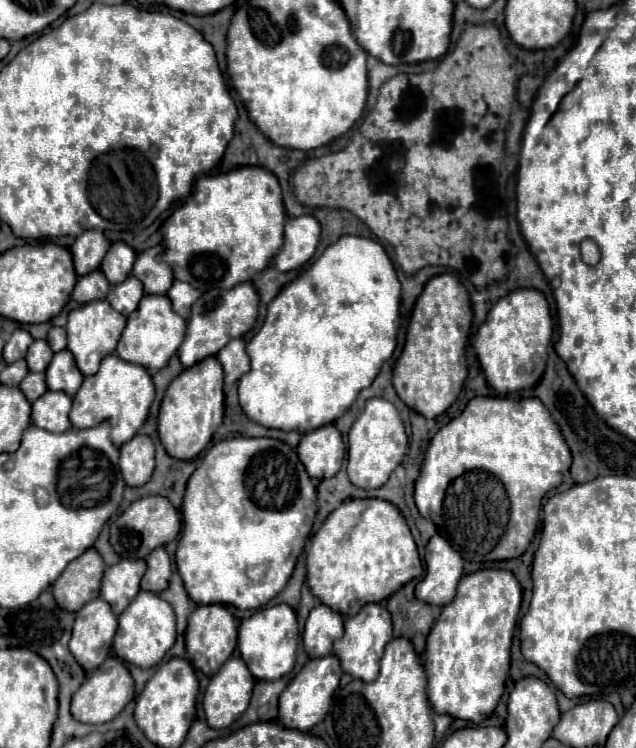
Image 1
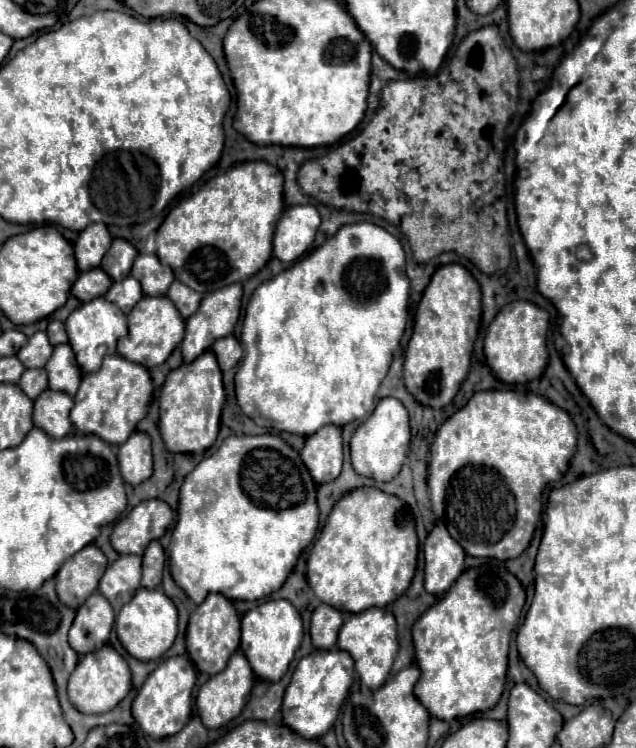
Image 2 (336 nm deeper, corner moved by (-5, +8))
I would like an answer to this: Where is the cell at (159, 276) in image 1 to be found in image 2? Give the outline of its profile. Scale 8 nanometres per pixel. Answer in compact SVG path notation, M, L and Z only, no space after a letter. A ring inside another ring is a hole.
M138 254L132 266L132 276L142 284L146 296L164 296L174 280L172 270L162 266L156 254Z

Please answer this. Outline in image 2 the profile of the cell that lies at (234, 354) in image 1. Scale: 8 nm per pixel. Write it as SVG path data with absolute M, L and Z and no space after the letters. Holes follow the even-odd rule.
M226 336L226 338L220 338L220 340L214 342L212 352L216 354L220 368L224 372L228 372L228 370L232 370L240 362L244 350L242 350L240 342L234 336Z

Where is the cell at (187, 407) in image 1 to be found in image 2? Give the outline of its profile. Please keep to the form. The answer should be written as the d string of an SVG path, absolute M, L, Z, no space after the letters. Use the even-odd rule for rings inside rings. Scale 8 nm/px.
M204 352L190 364L172 370L160 394L160 434L170 452L205 452L215 442L225 403L222 372L215 354Z

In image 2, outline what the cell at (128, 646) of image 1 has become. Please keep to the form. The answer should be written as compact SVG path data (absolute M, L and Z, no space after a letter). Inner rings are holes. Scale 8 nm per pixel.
M140 588L116 616L116 634L122 646L138 660L160 658L174 642L178 632L178 612L174 602L160 588Z

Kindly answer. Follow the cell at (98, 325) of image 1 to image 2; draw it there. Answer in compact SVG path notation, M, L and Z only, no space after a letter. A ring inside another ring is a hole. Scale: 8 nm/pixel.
M100 296L100 298L94 298L94 300L78 306L68 316L66 332L68 332L70 346L76 354L80 368L86 372L96 372L106 354L116 354L116 342L118 342L118 338L128 334L128 324L126 324L124 312L116 304L112 304Z

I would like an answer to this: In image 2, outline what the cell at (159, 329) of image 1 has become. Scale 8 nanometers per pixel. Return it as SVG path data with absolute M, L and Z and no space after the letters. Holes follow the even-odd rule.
M144 296L128 314L128 336L118 342L118 354L144 368L160 366L184 338L184 320L168 296Z

